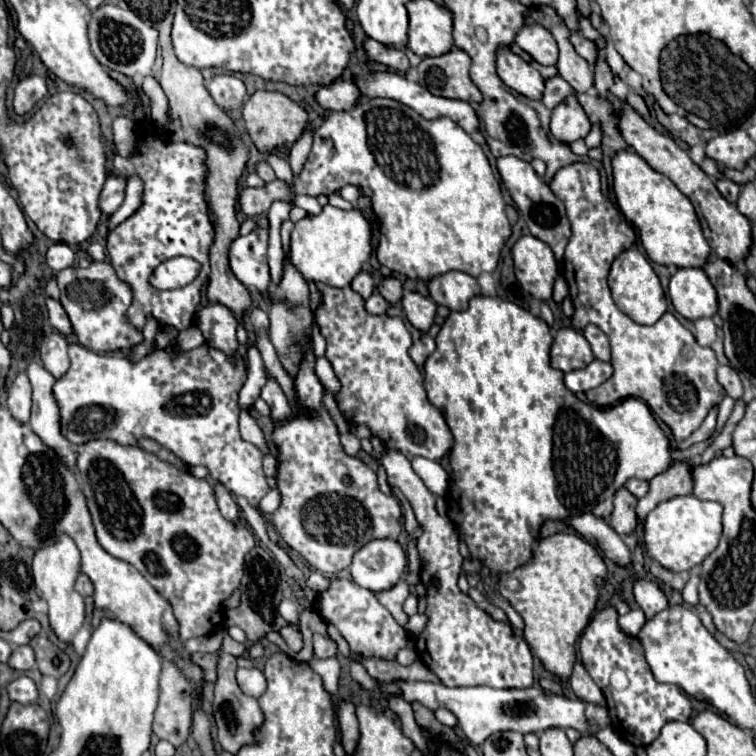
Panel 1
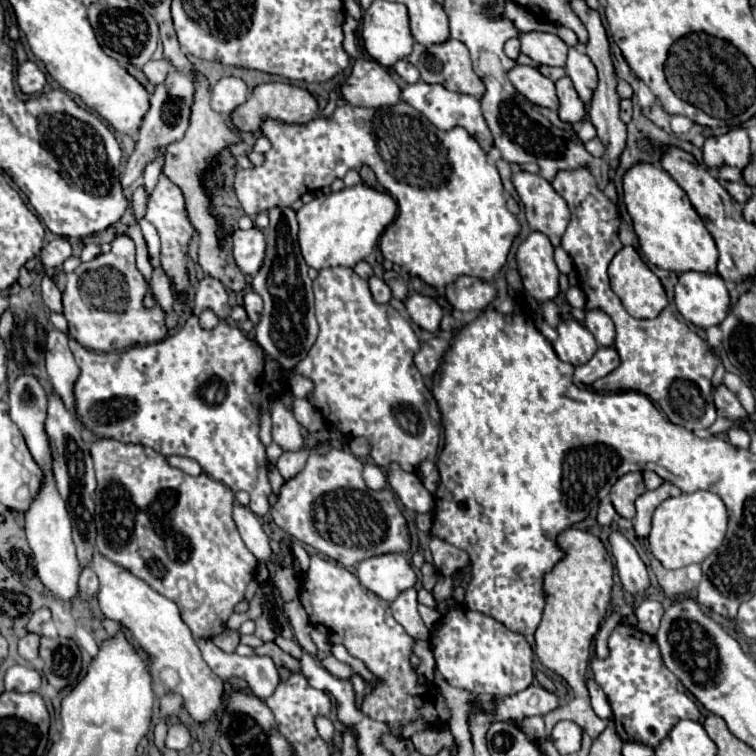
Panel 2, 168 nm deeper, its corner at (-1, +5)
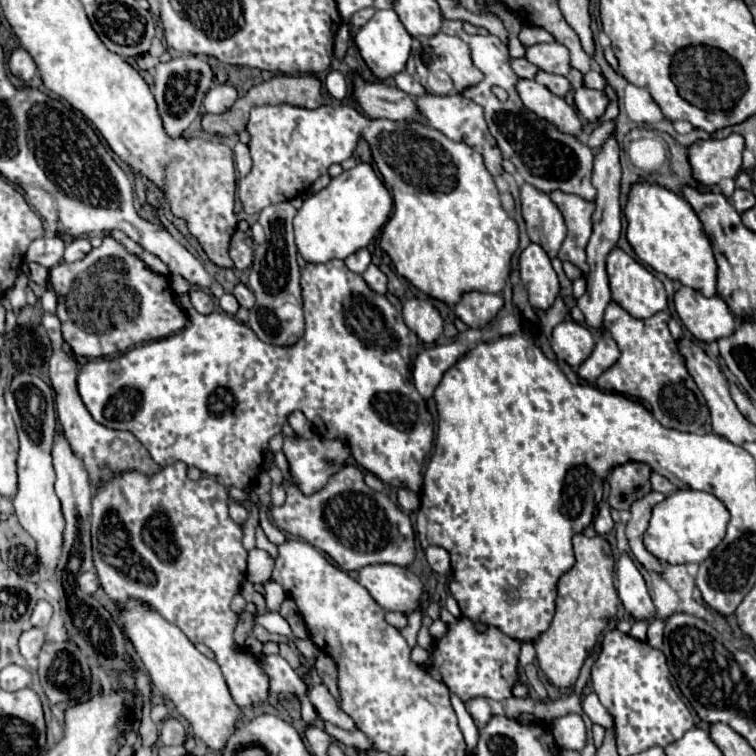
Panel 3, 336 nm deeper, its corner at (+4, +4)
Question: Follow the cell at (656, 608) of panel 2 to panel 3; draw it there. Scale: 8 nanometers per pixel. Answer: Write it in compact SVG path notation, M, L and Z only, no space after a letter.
M653 618L649 622L649 630L647 630L647 644L651 644L653 648L659 648L661 642L663 642L663 620Z

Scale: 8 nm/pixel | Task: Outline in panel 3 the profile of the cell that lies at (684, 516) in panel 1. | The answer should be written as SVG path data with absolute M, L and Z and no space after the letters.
M677 490L653 508L649 528L645 530L643 536L645 548L657 560L667 564L687 564L687 562L699 564L723 540L727 522L729 510L713 494L699 490Z

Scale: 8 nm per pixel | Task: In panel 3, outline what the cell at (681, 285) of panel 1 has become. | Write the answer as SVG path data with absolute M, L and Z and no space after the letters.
M681 286L673 296L673 304L683 326L697 340L713 342L735 330L737 318L719 294L707 298L699 290Z

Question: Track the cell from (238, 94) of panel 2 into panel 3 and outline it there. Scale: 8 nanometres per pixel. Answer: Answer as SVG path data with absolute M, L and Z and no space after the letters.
M217 84L209 88L209 92L205 94L203 106L205 106L205 112L221 114L221 112L227 112L231 104L235 104L235 100L237 100L237 90L231 84Z

